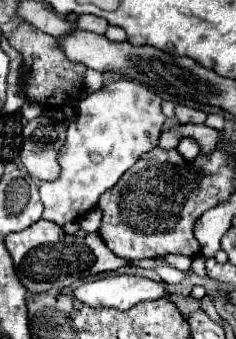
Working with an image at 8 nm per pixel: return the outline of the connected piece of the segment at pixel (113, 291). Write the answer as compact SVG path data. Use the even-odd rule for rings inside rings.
M108 275L80 285L74 297L88 307L114 307L130 309L140 301L164 297L166 291L160 283L140 275Z

